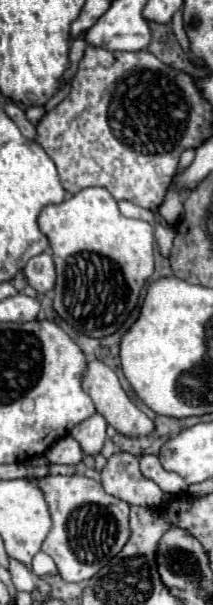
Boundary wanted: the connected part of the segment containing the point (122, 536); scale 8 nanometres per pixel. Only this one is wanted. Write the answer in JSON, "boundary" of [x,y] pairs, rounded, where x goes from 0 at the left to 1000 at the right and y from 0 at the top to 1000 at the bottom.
{"boundary":[[[225,785],[197,792],[160,792],[160,798],[207,815],[244,855],[244,874],[197,898],[197,911],[254,924],[272,947],[300,960],[329,964],[413,960],[526,921],[545,921],[582,904],[582,898],[601,894],[610,835],[573,825],[507,818],[479,808],[469,795],[413,788]]]}

